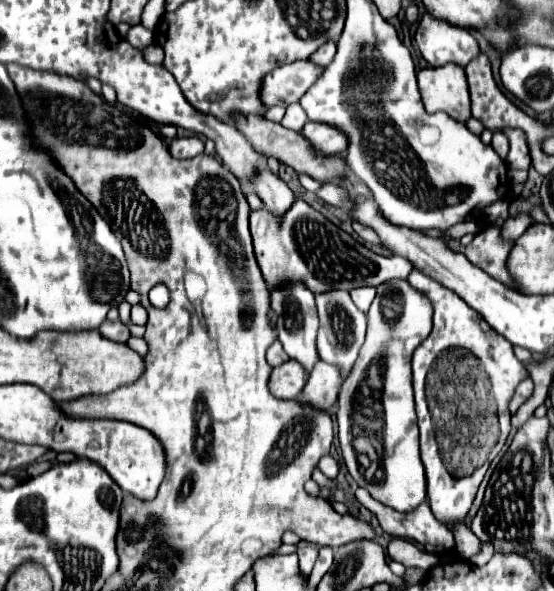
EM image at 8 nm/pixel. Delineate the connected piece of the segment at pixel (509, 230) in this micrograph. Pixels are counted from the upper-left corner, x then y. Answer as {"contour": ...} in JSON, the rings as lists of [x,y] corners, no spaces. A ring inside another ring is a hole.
{"contour":[[[520,212],[516,216],[510,216],[502,226],[502,238],[504,240],[516,240],[532,226],[532,216],[528,212]]]}

